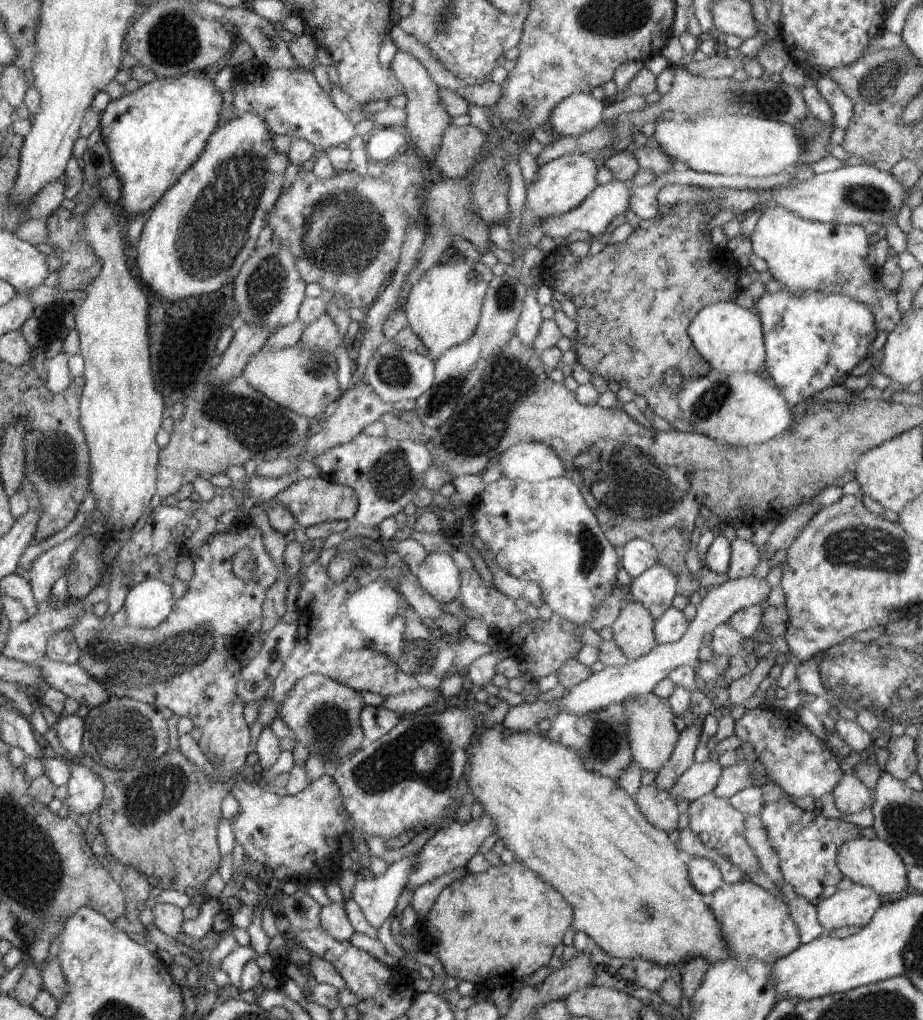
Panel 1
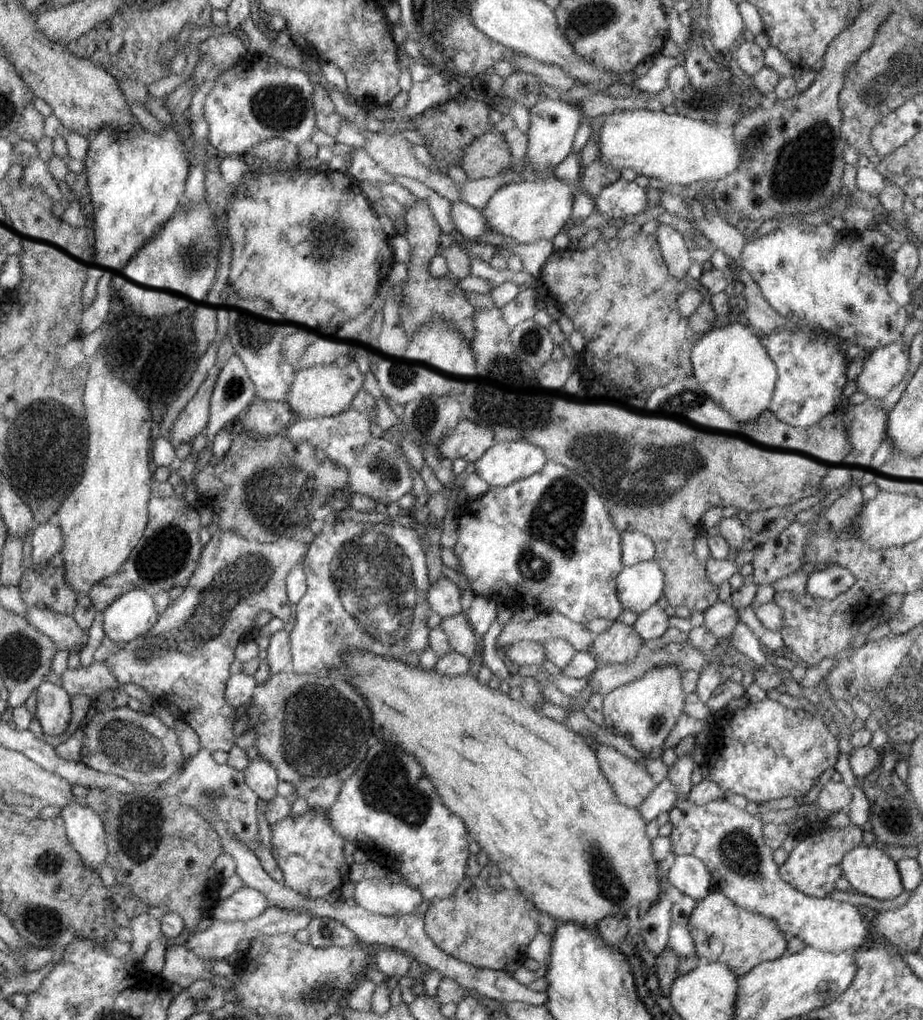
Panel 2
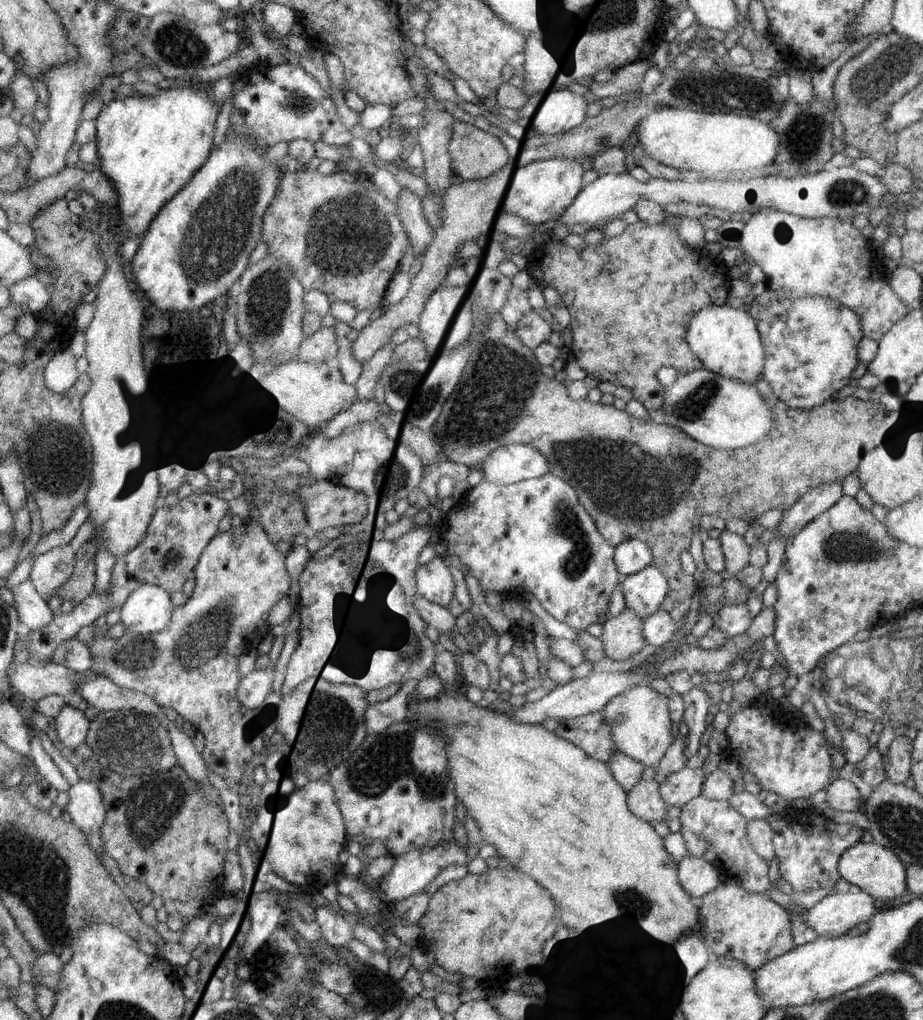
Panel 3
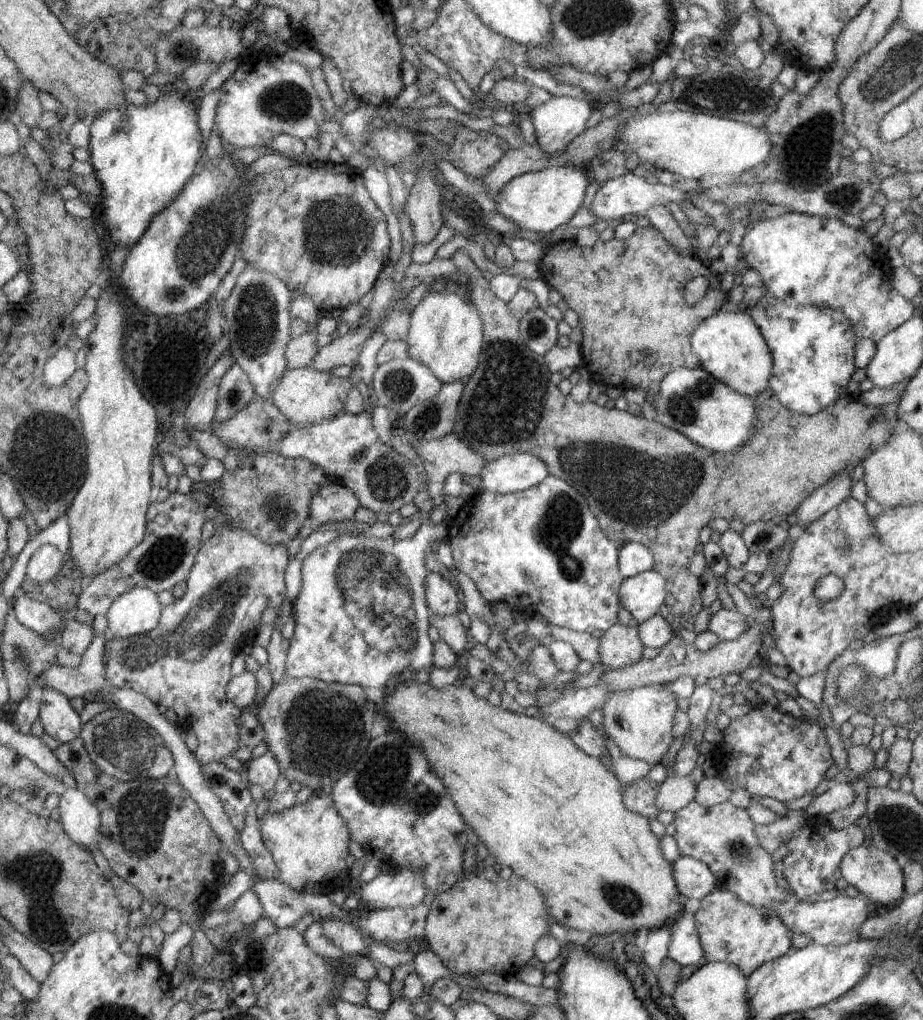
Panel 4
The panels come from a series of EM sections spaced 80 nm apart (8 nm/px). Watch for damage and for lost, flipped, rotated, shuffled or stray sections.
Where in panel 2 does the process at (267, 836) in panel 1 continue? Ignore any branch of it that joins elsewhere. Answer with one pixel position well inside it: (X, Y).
(310, 853)

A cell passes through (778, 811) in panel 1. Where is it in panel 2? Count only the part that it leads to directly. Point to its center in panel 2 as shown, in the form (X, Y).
(814, 865)

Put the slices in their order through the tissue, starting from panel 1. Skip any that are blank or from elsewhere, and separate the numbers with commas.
1, 3, 4, 2

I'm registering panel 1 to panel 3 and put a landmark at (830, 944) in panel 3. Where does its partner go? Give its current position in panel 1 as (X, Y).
(831, 944)

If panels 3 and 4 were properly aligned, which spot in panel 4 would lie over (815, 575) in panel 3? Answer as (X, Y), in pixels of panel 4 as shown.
(818, 576)

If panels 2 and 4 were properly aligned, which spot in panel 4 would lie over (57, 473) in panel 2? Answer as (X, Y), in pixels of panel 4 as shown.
(56, 477)

